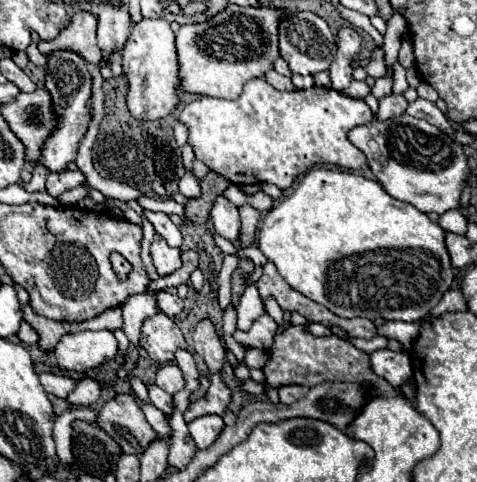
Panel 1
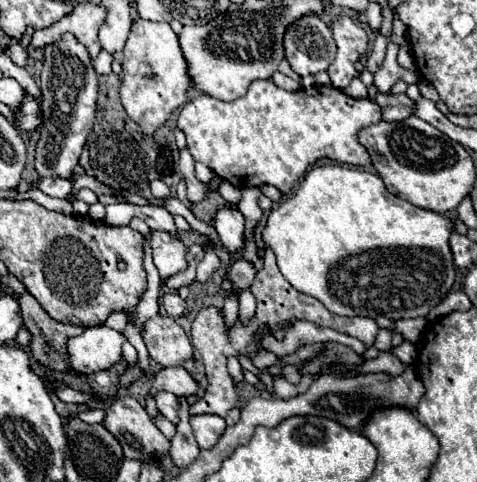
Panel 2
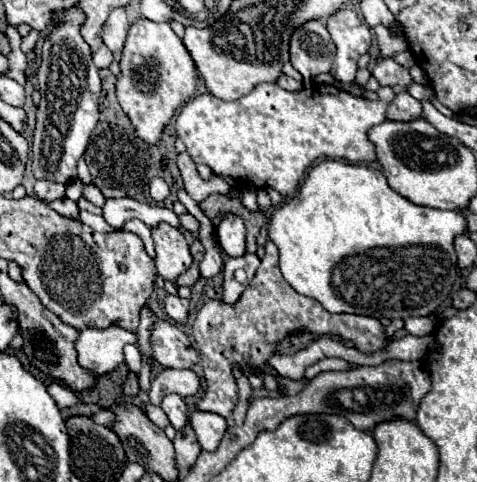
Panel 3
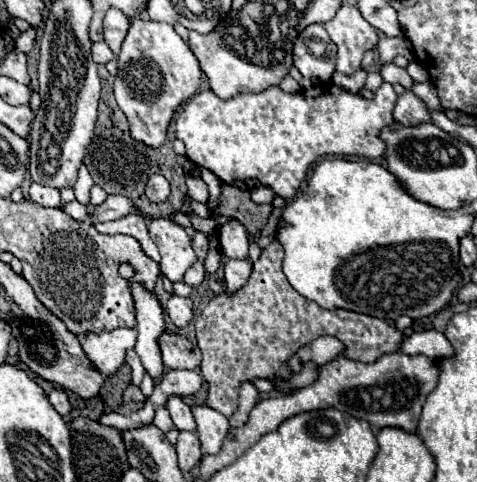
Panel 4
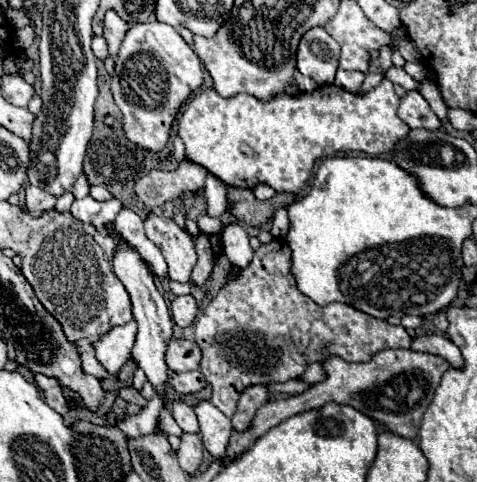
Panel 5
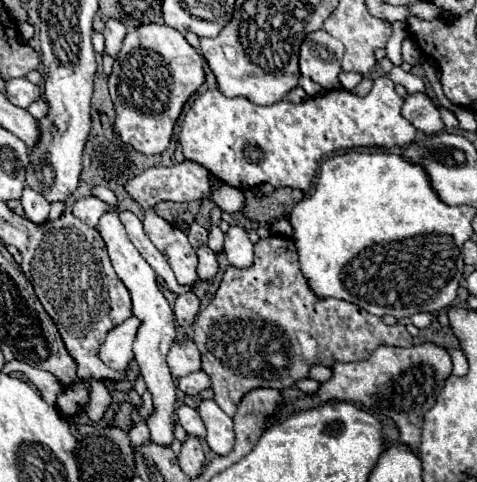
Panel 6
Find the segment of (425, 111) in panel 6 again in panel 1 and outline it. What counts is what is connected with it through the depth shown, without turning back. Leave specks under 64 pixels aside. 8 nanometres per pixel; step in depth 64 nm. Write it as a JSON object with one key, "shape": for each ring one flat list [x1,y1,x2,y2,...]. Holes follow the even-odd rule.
{"shape":[[390,94,390,96,384,96,380,100,380,108,378,108,376,116,378,116,380,122,384,122,384,120,388,120,392,116,404,114,406,106,408,106,408,102,406,102,406,98,402,94]]}

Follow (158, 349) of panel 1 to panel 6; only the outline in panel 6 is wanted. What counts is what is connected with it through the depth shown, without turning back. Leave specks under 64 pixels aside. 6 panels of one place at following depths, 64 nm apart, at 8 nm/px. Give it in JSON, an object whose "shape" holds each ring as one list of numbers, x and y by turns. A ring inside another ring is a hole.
{"shape":[[192,340,174,342,168,352,168,366,172,376,186,376,200,370,200,352]]}

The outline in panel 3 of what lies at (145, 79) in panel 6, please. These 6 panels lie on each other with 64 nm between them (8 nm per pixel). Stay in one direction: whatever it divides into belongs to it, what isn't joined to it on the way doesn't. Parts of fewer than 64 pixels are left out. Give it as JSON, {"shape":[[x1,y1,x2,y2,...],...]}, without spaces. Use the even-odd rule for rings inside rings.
{"shape":[[138,18,130,26,120,68,122,72,116,82,118,102,134,124,136,134,148,144,156,144,160,140,162,128,170,122,176,108,186,104,194,94,198,84,196,66,168,22,158,24,146,18]]}

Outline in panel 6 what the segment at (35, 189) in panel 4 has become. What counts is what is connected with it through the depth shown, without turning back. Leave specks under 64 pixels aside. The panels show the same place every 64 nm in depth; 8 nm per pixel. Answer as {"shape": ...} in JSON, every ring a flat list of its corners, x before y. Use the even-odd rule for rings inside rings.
{"shape":[[30,186,24,188,20,202,22,202,22,206,24,206,26,218,32,220,32,222,44,222,44,220,48,218,48,214,50,214,50,206,52,206,52,204,44,198,44,194,32,190]]}

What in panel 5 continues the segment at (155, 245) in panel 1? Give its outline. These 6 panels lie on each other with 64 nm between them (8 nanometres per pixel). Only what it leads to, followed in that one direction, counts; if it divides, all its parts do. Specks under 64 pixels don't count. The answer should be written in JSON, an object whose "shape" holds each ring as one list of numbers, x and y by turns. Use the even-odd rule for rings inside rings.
{"shape":[[150,214,144,222,146,236,160,248,168,264,168,276,176,282,188,282,196,264,196,250,188,232,176,226,172,220]]}

